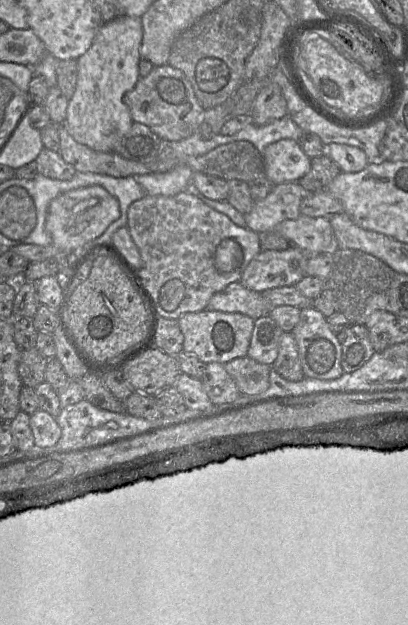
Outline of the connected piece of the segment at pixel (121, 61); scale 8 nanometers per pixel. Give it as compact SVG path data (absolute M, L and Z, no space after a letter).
M120 16L104 23L88 50L77 59L75 90L68 101L63 125L80 144L99 152L113 152L117 142L130 130L133 119L124 103L124 95L137 83L140 75L141 18Z

